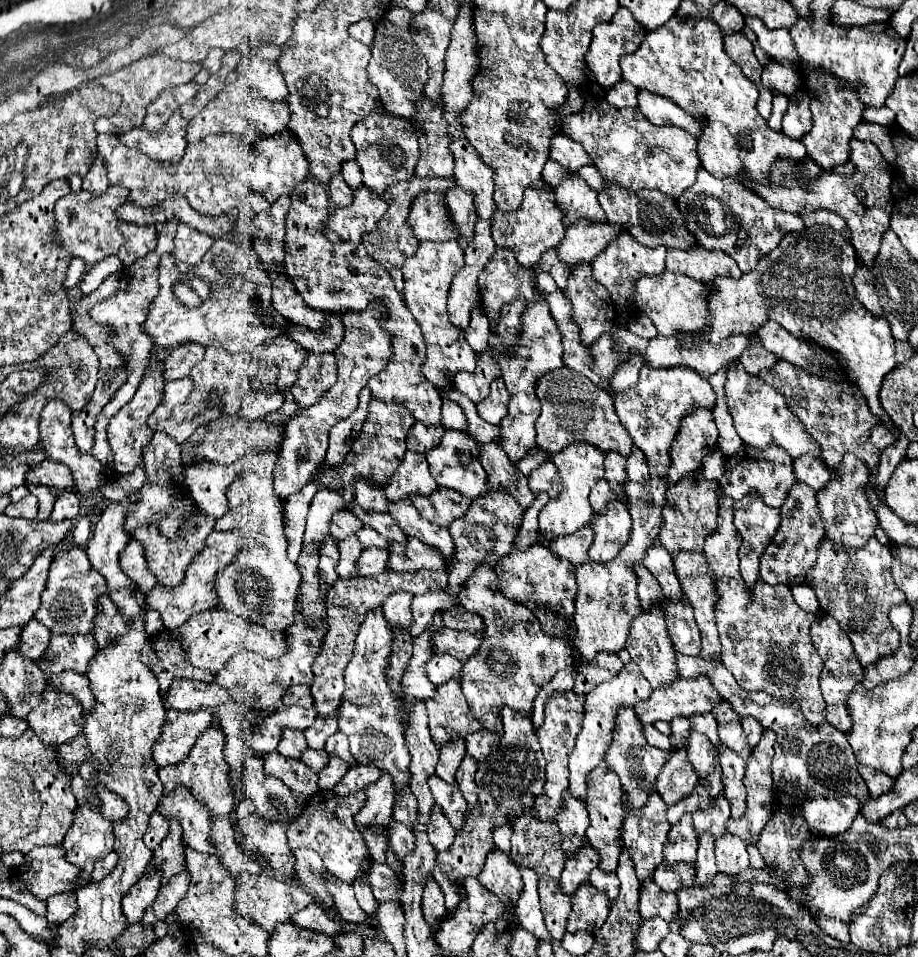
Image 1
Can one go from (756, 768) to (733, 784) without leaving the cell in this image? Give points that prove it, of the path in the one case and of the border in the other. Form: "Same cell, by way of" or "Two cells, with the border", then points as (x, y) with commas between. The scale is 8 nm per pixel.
Two cells, with the border (730, 818), (742, 817), (744, 815), (744, 812), (746, 811), (746, 787), (743, 783), (743, 779), (745, 778), (746, 760)

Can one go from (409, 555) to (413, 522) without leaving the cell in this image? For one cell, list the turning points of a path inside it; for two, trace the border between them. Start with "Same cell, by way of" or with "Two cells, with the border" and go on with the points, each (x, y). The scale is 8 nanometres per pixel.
Two cells, with the border (408, 538), (412, 537), (431, 547), (436, 547), (449, 563)

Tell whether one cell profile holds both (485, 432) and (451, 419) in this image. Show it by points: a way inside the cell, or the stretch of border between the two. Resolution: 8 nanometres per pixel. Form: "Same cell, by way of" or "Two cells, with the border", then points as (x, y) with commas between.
Two cells, with the border (442, 400), (451, 400), (461, 405), (462, 410), (465, 412), (466, 422), (468, 425), (467, 433)

